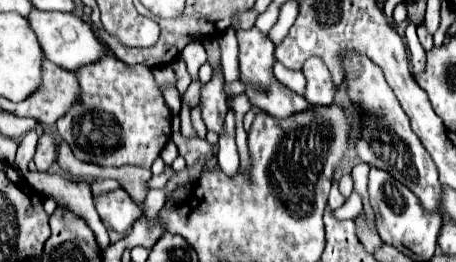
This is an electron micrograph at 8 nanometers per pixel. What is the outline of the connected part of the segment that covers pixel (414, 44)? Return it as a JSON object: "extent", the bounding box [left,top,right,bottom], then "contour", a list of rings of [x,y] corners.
{"extent":[406,23,426,75],"contour":[[[410,23],[406,27],[406,43],[408,43],[408,49],[410,49],[410,61],[412,61],[412,71],[414,75],[418,75],[422,69],[424,69],[424,61],[426,61],[426,53],[416,37],[416,25]]]}

